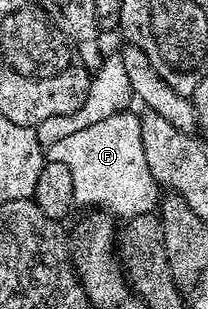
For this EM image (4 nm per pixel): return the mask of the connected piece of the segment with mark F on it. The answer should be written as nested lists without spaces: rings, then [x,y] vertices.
[[[133,113],[107,116],[107,120],[98,120],[88,128],[44,147],[48,161],[67,164],[67,168],[71,168],[75,184],[73,200],[78,207],[102,206],[110,210],[105,212],[118,214],[121,220],[152,214],[158,209],[159,187],[155,176],[151,176],[147,155],[143,152],[142,115]]]

